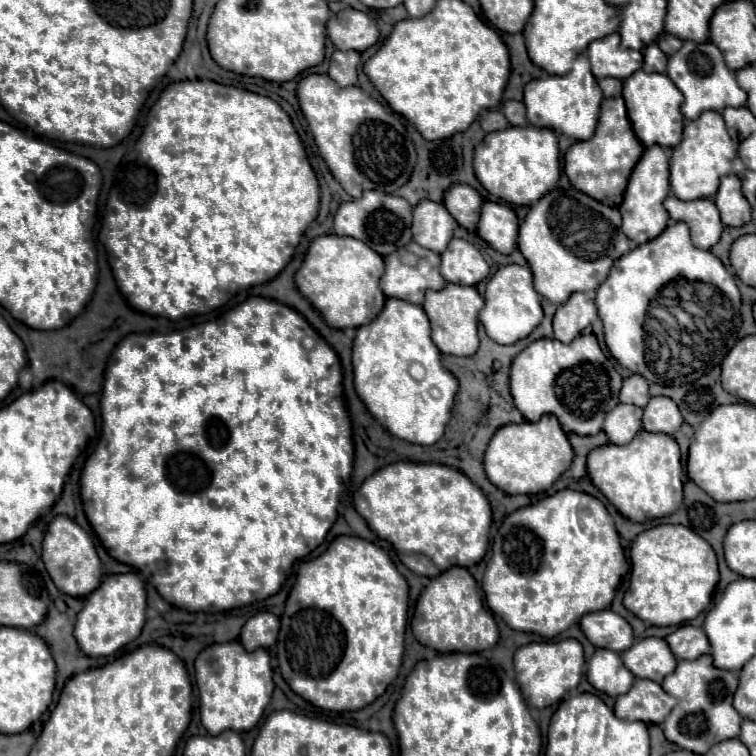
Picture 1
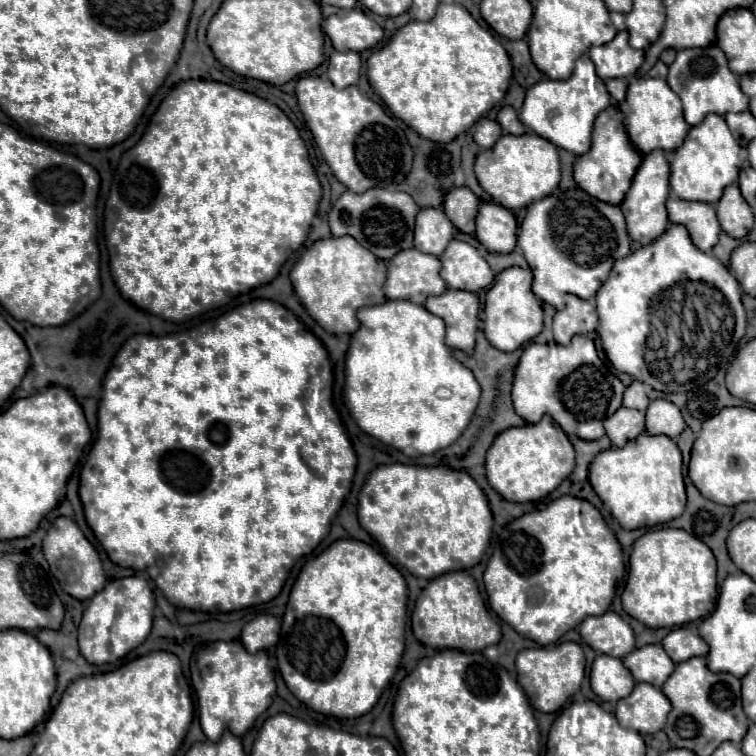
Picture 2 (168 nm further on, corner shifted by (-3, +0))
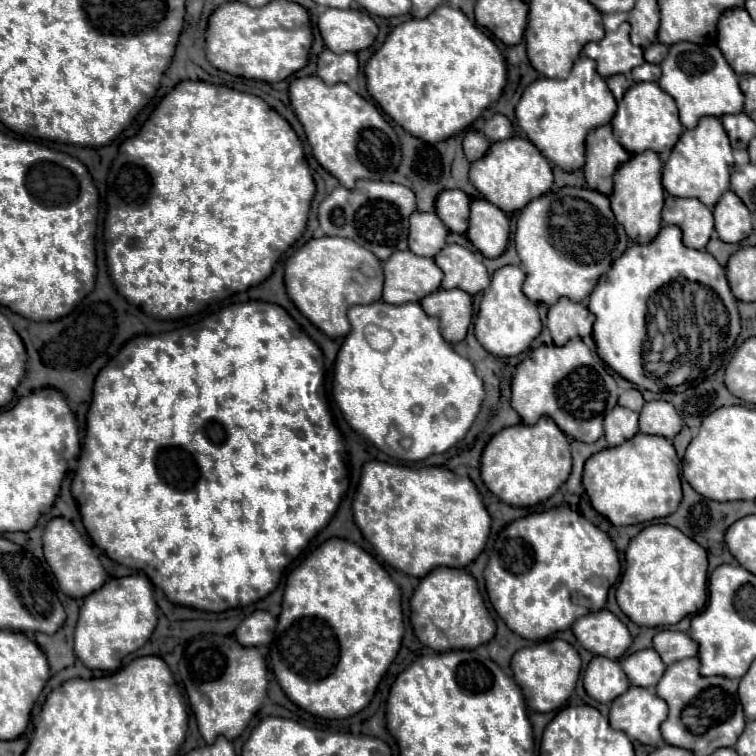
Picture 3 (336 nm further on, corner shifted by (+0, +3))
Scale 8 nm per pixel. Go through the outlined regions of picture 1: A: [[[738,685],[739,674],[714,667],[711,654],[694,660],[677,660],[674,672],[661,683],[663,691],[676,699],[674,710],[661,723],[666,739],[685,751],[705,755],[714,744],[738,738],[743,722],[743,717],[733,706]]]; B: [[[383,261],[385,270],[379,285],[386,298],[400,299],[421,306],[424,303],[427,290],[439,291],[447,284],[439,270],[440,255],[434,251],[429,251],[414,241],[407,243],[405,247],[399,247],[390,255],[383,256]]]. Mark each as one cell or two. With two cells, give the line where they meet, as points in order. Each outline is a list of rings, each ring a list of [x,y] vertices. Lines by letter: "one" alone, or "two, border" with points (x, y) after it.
A: one
B: one

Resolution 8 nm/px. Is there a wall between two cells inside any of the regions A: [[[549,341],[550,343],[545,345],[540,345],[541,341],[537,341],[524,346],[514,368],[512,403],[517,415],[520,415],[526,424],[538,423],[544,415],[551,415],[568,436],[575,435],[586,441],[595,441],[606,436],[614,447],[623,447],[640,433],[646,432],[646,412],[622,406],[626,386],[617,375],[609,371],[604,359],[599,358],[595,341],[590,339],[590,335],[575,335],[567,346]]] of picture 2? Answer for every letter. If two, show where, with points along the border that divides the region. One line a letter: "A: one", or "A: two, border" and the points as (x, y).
A: two, border (622, 406), (619, 406), (603, 422), (606, 435)

